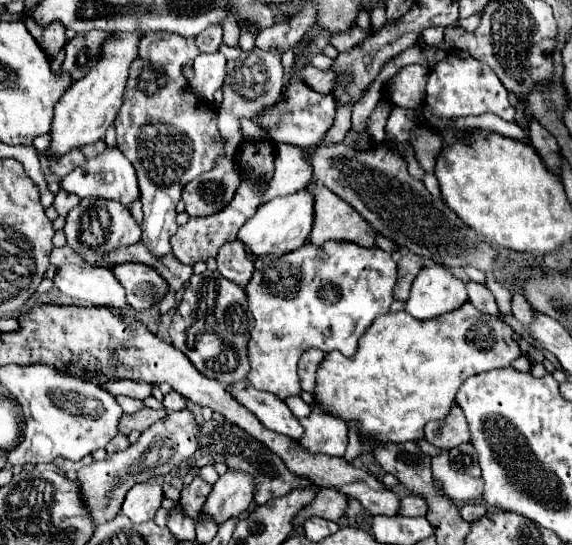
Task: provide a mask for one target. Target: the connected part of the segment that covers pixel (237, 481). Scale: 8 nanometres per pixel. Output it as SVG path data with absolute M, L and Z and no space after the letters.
M237 470L225 472L217 484L213 486L207 502L199 510L199 522L215 522L221 526L223 522L237 518L243 514L253 500L253 488L245 474L237 474Z

